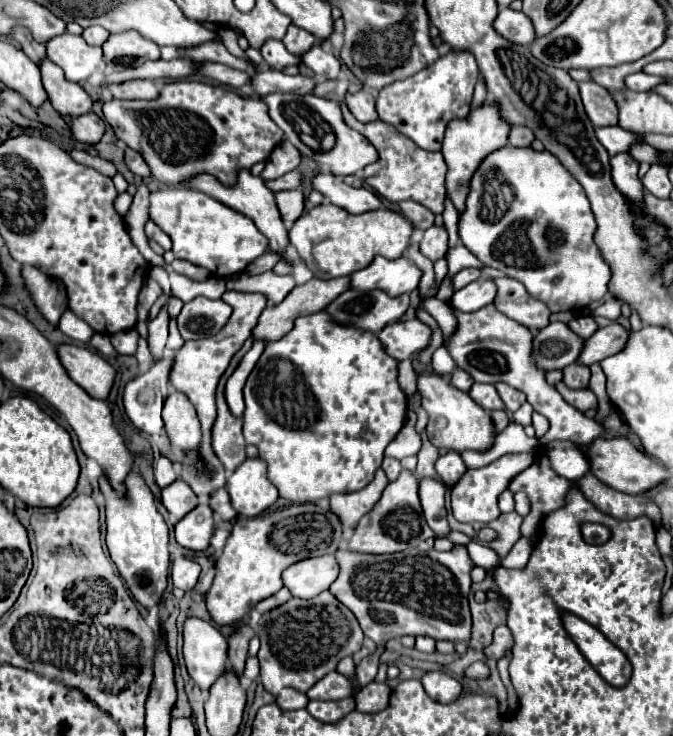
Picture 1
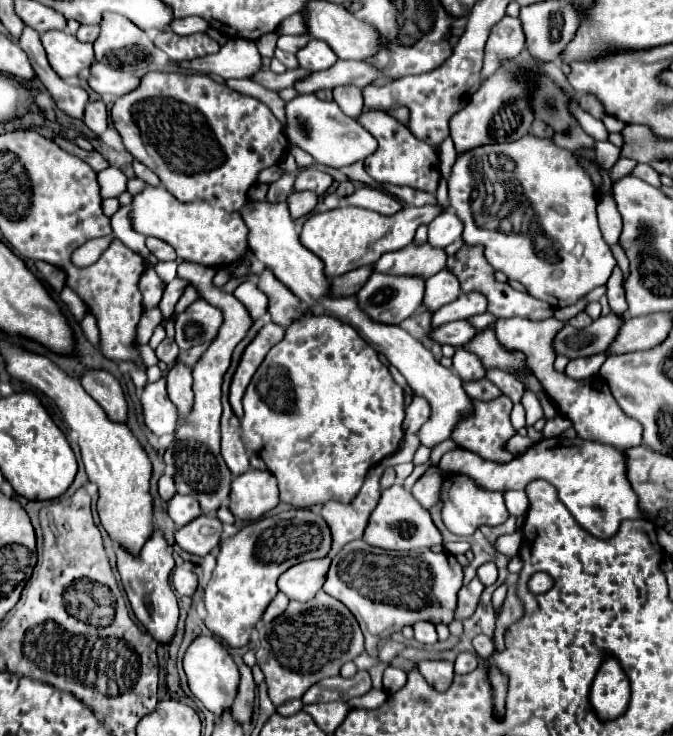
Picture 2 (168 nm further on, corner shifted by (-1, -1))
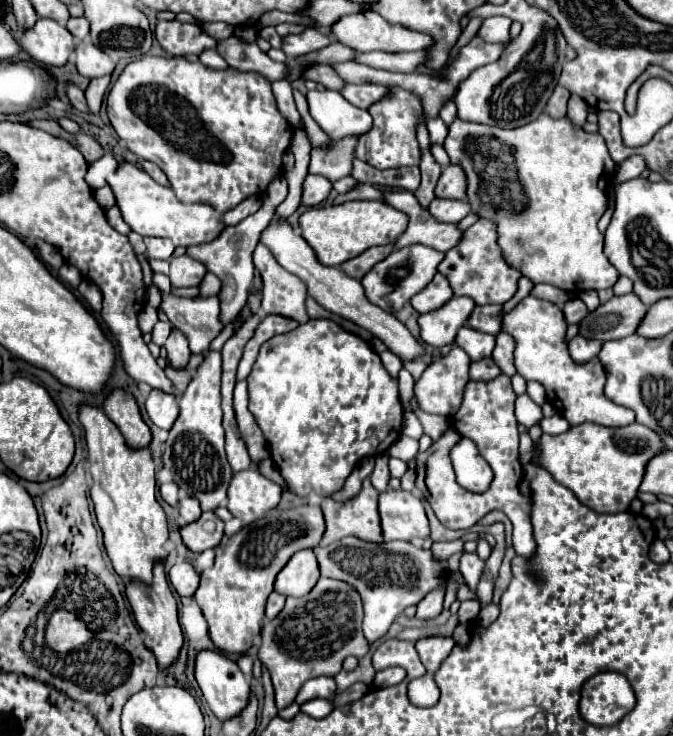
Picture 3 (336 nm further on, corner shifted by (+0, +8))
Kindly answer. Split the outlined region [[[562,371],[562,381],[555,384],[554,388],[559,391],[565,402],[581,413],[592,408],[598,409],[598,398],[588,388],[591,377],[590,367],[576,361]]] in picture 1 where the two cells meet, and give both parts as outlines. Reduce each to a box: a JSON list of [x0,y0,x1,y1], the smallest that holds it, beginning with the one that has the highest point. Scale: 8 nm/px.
[[562,361,591,389],[554,381,598,413]]

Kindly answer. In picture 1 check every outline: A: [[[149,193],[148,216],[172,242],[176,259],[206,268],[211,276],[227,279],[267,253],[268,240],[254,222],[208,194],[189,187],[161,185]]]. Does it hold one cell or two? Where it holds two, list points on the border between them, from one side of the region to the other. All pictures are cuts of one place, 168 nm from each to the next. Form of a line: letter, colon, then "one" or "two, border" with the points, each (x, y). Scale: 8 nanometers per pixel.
A: one

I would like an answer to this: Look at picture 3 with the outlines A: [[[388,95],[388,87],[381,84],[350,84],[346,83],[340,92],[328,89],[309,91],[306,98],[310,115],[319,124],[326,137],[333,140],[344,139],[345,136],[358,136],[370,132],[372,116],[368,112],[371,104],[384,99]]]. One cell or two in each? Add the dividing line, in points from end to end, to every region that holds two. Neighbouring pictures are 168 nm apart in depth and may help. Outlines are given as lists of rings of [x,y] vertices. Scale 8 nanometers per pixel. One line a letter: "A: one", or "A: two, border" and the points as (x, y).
A: two, border (339, 93), (353, 104), (367, 109)

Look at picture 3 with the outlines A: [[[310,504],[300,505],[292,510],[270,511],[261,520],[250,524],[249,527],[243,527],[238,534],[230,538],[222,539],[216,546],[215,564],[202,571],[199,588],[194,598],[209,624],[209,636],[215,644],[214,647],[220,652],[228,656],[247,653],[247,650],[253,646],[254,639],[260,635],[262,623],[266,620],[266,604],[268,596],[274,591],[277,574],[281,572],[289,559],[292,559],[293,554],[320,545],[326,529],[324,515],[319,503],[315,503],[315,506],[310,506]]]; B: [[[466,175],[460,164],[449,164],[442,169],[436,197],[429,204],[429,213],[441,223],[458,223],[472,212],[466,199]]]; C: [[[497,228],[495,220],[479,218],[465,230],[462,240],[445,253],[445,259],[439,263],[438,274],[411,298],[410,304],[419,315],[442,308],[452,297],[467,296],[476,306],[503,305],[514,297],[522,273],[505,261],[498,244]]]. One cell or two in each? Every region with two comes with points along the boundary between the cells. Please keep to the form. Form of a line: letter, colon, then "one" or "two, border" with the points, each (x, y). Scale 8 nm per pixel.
A: one
B: two, border (436, 197), (451, 198), (465, 199)
C: two, border (438, 273), (448, 282), (454, 296)

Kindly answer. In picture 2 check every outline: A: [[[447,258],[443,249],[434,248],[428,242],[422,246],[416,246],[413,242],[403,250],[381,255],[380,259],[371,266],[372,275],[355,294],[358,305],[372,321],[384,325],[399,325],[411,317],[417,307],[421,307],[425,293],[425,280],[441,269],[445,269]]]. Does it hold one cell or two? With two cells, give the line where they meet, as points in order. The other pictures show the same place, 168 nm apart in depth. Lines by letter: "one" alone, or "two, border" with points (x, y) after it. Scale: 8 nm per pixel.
A: two, border (373, 272), (389, 273), (396, 276), (412, 275), (424, 280)

